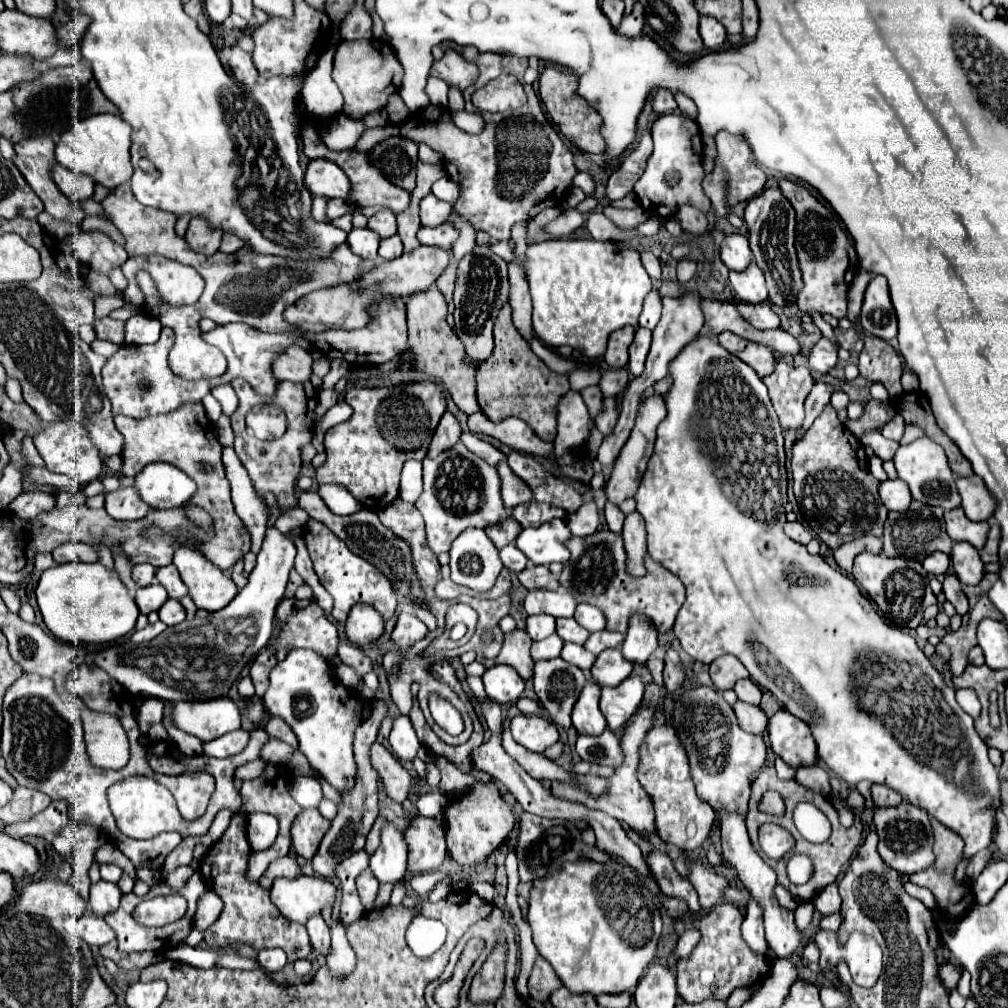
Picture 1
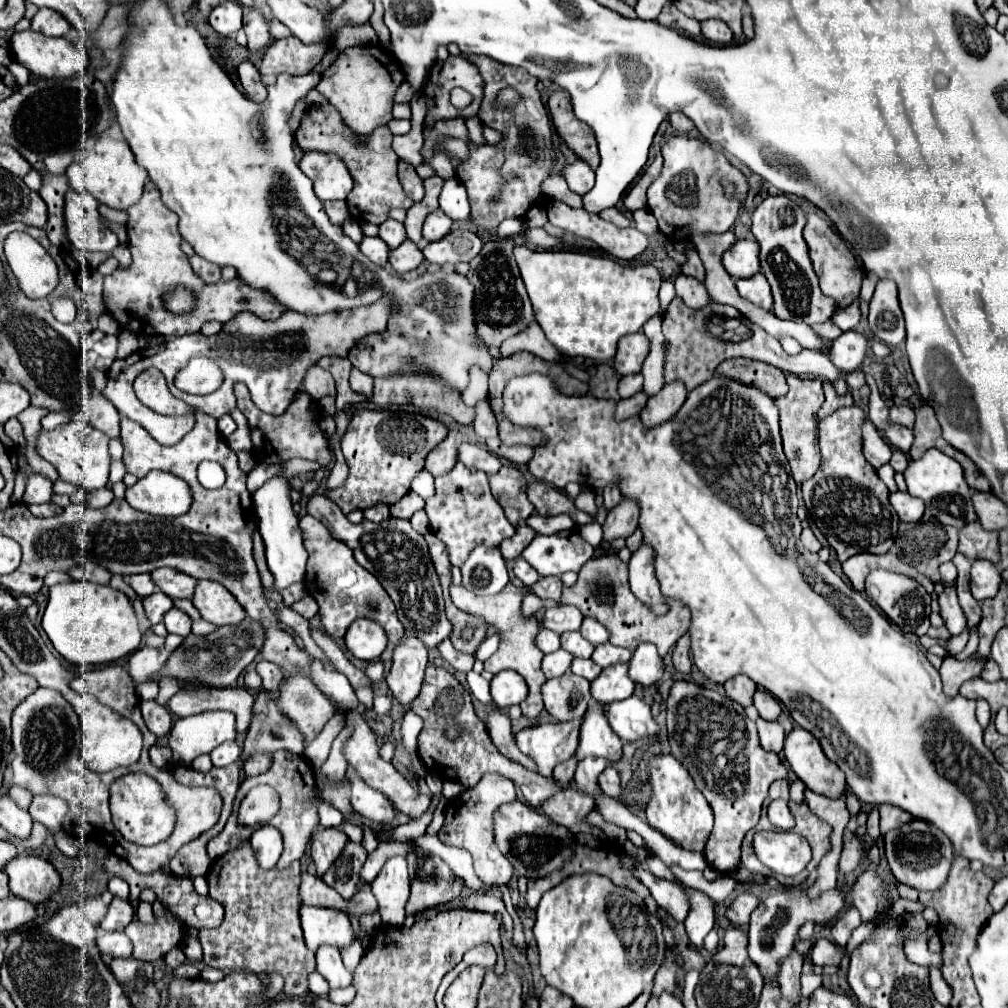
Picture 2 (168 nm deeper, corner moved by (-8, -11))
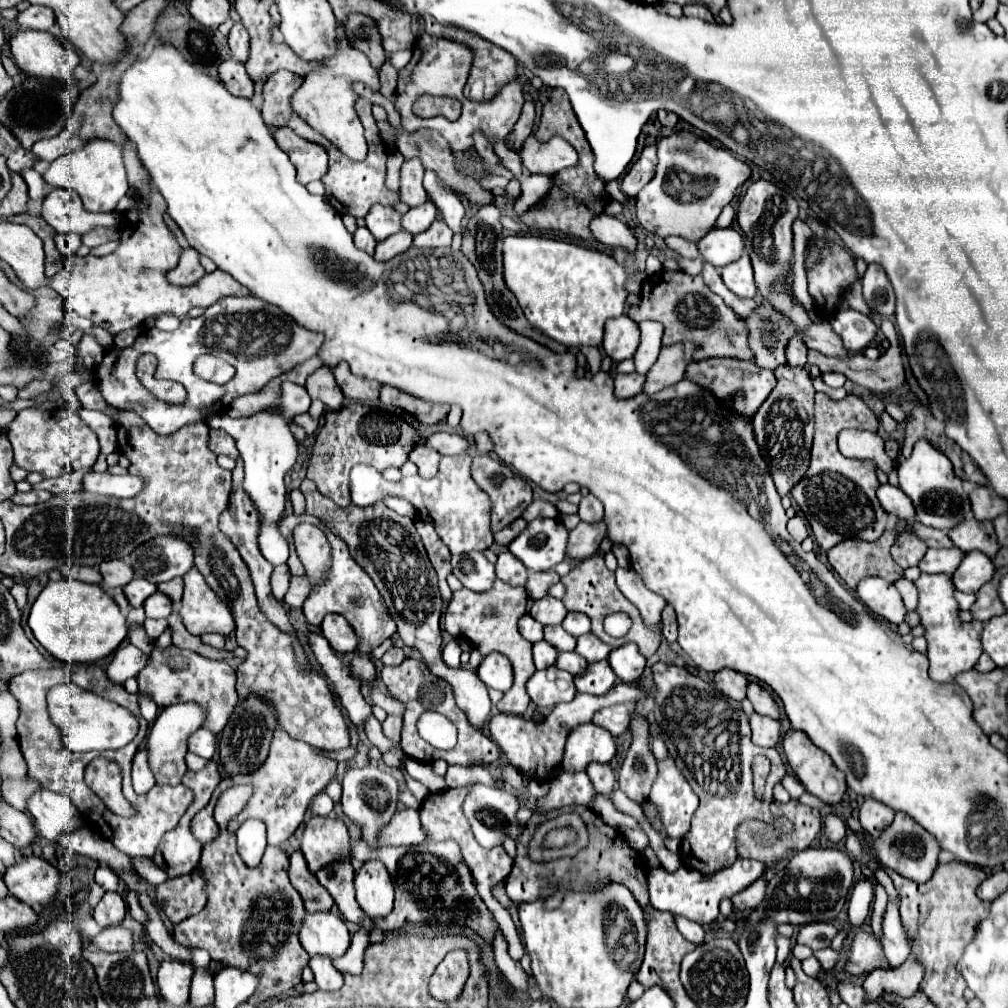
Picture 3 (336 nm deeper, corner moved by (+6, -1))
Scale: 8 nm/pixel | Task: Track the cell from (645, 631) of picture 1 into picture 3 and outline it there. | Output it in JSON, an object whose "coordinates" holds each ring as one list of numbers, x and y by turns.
{"coordinates":[[628,643,624,647,614,649,608,655,608,663,612,667,612,671,616,673,616,677,624,683,634,683,640,679,644,667,646,667,646,659,638,653,636,645]]}

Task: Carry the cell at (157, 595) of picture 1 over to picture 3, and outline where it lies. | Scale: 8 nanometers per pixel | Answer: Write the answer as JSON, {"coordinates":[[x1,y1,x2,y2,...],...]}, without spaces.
{"coordinates":[[136,577,134,581,130,581,128,585,122,587,126,599,130,601,132,607,142,607,142,603,146,601,146,597,150,597,152,593,156,593,156,585,142,579,142,577]]}

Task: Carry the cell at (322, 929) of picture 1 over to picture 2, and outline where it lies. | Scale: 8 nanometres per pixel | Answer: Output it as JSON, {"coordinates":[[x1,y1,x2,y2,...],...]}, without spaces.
{"coordinates":[[334,945,318,947,316,963,318,963,316,969,326,977,326,981,330,983,330,989,348,987,352,983,352,973,346,971,338,947,334,947]]}

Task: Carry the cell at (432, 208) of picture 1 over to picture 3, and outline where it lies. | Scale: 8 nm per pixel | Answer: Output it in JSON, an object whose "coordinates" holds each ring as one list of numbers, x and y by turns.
{"coordinates":[[428,199,424,205,418,205,418,207,412,207,404,217,402,217,402,227,412,233,412,235,418,235,422,233,424,229,428,229,432,225,432,221,436,219,436,205]]}

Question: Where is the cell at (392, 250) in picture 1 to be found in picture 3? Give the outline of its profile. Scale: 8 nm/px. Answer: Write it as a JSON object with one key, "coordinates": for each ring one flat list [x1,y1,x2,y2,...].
{"coordinates":[[398,231,398,233,390,235,388,239,384,239,382,243,376,245,374,259,376,261,388,261,388,259,404,253,410,245,412,245,412,235,408,231]]}

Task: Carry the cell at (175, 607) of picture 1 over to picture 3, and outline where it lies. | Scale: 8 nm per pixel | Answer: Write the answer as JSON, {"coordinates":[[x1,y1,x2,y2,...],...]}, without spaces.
{"coordinates":[[156,591,152,597,148,597,144,601,144,611,146,611,146,617,152,617,152,619,164,617,166,619,172,613,172,601,164,593]]}

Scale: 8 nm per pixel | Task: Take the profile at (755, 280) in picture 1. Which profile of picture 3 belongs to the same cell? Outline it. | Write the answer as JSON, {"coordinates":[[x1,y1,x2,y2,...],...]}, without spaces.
{"coordinates":[[746,253,738,261,722,267,722,281,738,297,754,299,758,293,754,273,752,273,752,265,750,265,750,257]]}

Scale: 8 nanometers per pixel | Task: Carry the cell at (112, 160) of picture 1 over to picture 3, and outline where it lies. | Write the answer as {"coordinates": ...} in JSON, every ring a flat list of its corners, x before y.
{"coordinates":[[92,139,82,149,52,161,48,171,44,173,44,181,50,183,52,187,74,189,80,195,84,209,90,213,112,213,118,201,130,189,126,179,126,169,122,163,122,147,104,139]]}

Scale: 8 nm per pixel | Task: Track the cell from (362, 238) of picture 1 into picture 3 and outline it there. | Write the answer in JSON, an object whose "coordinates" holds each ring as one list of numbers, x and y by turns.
{"coordinates":[[358,227,356,233,354,233,354,243,358,249,366,251,368,255,374,255,374,247,376,247,376,241,372,237,372,233,366,229,366,227]]}

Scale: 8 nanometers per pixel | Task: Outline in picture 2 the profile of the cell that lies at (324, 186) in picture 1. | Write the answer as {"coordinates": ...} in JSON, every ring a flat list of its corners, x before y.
{"coordinates":[[304,153,298,163,300,169,312,179,314,193,320,201,344,201,352,189,352,177,346,165,330,153]]}

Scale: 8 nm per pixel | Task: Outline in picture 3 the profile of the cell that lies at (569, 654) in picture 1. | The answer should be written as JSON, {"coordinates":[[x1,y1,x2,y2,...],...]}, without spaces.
{"coordinates":[[570,651,570,653,558,653,556,667,564,669,564,671,568,671,572,675,580,675,580,673,586,671,588,661,584,657,580,657,578,653,574,653,574,651]]}

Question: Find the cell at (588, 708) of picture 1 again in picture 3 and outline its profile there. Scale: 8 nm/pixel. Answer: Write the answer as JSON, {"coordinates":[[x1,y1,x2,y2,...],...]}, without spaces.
{"coordinates":[[592,723,576,727,566,741,562,769,568,773,584,771,590,763,608,763,616,753,614,737]]}

